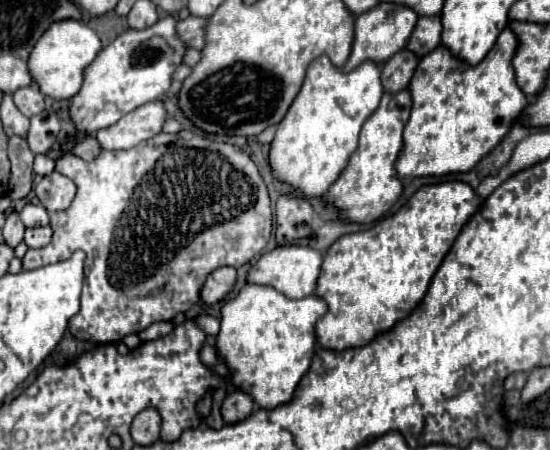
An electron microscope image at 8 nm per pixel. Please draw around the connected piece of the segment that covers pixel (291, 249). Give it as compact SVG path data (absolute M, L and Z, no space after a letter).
M279 246L271 252L265 252L247 272L247 284L261 284L261 286L273 286L277 292L285 294L287 298L299 300L315 292L317 274L321 270L323 254L309 248L309 246Z

